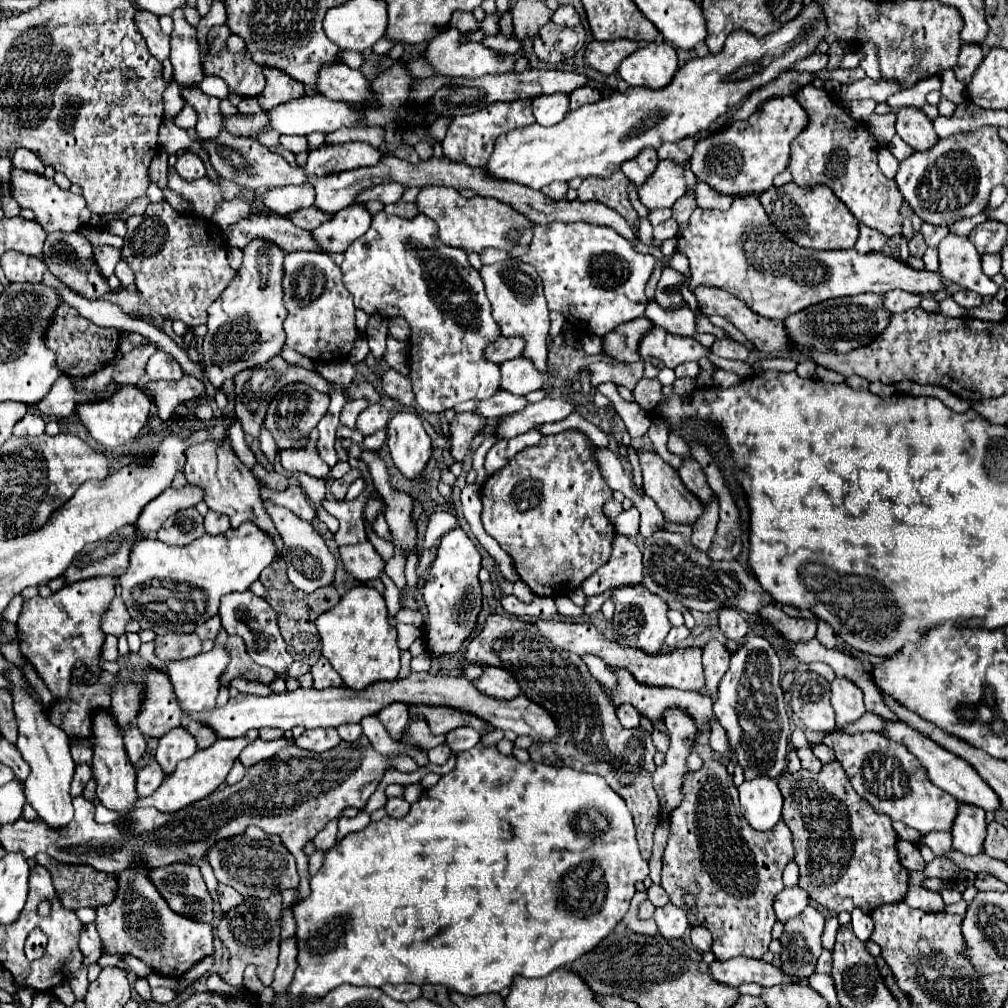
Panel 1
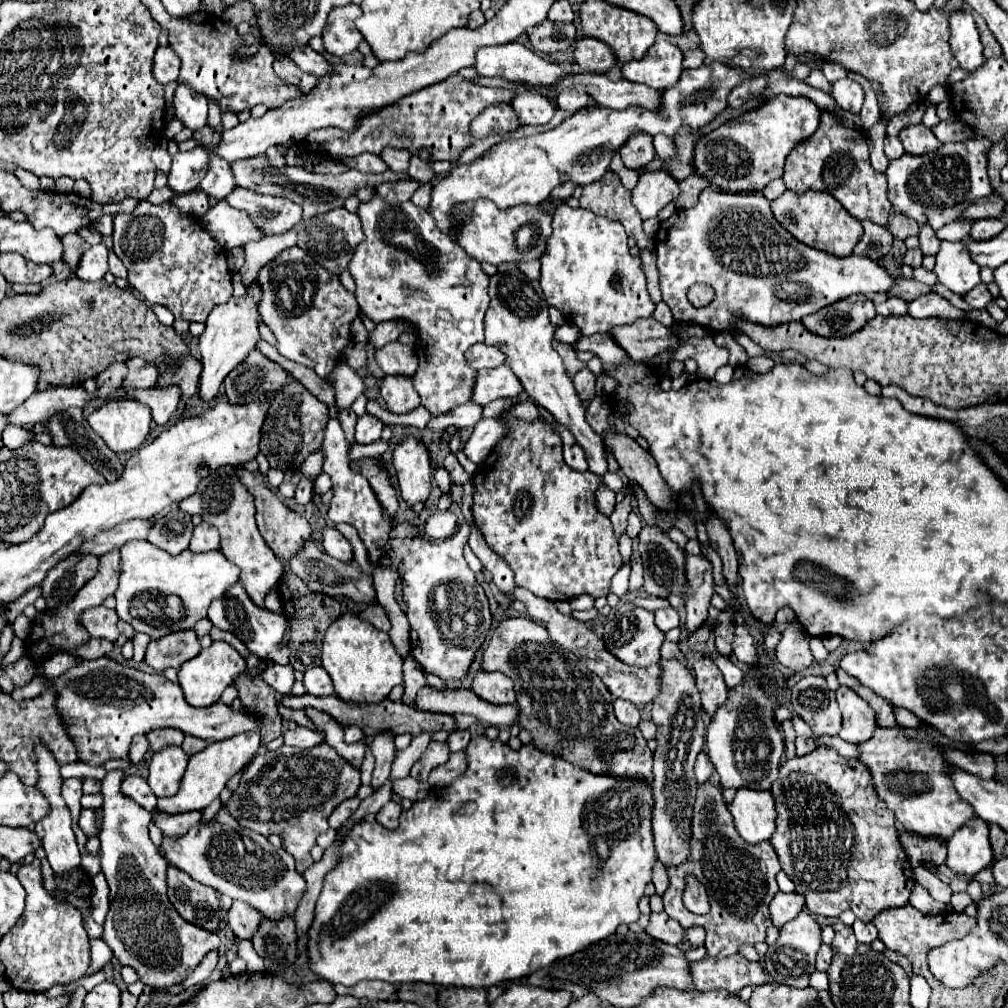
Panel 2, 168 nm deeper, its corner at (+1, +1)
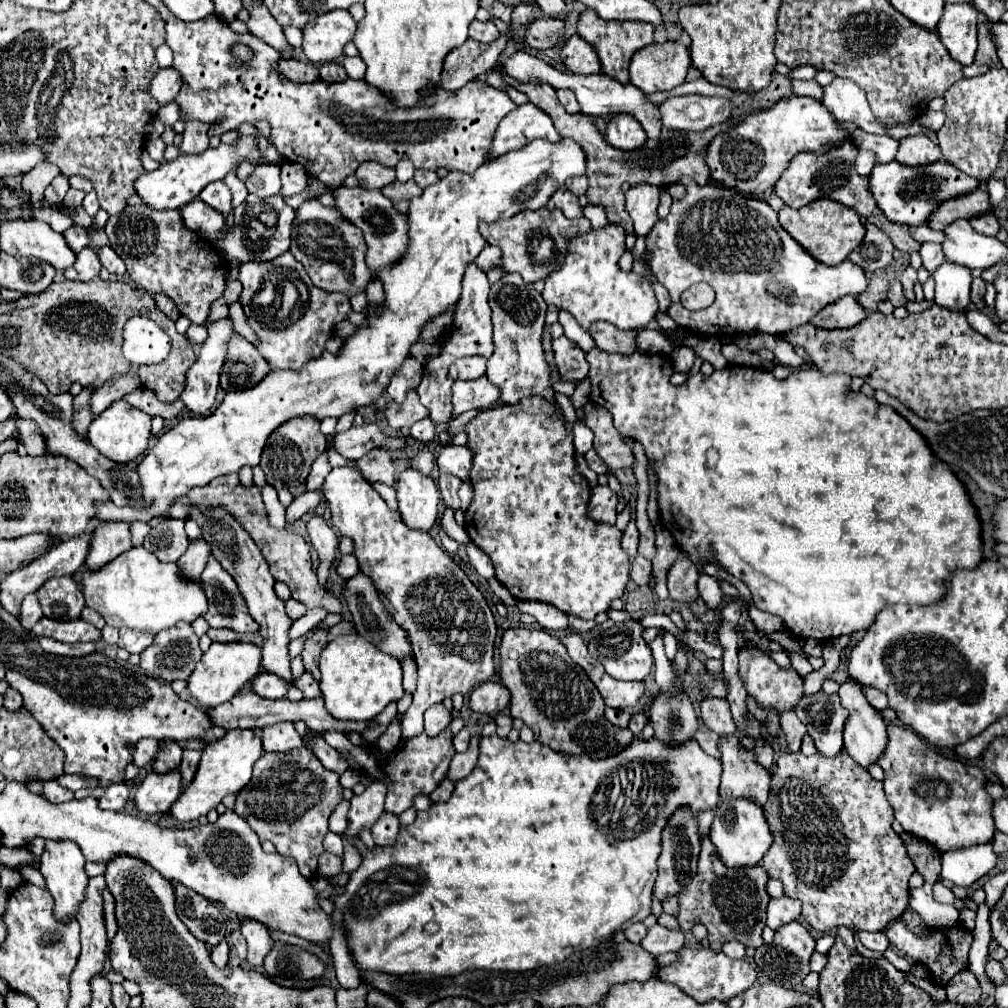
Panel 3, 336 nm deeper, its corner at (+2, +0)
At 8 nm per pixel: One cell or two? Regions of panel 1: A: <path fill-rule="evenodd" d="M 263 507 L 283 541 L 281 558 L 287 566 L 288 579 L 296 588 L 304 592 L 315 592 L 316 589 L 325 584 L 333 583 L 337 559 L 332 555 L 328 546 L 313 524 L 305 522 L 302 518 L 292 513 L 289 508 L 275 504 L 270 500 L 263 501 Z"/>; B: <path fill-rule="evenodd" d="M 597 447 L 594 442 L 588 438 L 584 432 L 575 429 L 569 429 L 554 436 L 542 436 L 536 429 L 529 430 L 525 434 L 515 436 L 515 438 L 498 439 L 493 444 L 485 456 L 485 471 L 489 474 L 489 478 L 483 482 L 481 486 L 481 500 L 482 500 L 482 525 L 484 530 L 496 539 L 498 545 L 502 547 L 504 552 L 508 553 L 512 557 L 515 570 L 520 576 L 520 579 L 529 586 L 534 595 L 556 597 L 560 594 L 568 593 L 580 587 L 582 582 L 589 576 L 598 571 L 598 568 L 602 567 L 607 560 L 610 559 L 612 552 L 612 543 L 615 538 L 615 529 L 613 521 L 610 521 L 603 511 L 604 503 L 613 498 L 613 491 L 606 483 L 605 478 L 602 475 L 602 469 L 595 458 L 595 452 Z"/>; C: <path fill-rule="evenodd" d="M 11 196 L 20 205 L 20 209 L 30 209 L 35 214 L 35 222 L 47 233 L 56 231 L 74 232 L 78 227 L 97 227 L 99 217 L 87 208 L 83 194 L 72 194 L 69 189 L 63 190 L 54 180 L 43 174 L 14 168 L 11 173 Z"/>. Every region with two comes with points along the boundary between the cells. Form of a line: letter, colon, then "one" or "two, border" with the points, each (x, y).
A: one
B: two, border (543, 436), (535, 444), (526, 446), (518, 451), (503, 467), (489, 475)
C: one

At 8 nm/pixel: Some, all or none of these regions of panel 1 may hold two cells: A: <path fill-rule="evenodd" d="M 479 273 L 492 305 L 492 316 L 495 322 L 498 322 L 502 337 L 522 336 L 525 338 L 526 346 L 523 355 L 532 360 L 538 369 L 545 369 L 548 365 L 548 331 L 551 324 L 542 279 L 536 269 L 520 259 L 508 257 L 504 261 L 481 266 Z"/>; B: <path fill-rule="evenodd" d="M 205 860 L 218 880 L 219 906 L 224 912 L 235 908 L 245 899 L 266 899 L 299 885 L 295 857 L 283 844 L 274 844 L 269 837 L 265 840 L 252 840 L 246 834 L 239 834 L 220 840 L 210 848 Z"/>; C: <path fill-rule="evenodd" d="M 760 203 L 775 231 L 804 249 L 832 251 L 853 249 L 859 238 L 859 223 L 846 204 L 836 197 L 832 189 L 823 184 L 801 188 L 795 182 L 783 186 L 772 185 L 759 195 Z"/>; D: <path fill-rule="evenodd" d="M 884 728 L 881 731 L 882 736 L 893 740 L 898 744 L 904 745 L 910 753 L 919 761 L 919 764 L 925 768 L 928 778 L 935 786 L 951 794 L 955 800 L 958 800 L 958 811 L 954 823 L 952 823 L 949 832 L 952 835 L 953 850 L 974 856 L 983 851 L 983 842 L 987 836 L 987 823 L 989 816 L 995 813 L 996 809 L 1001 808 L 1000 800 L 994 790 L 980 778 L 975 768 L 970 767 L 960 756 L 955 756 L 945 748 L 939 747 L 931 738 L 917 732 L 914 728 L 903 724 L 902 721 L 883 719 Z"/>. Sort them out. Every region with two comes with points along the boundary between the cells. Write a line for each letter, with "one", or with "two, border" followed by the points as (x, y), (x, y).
A: one
B: two, border (219, 883), (231, 885), (245, 898)
C: one
D: two, border (958, 803), (963, 801), (979, 805), (989, 812)

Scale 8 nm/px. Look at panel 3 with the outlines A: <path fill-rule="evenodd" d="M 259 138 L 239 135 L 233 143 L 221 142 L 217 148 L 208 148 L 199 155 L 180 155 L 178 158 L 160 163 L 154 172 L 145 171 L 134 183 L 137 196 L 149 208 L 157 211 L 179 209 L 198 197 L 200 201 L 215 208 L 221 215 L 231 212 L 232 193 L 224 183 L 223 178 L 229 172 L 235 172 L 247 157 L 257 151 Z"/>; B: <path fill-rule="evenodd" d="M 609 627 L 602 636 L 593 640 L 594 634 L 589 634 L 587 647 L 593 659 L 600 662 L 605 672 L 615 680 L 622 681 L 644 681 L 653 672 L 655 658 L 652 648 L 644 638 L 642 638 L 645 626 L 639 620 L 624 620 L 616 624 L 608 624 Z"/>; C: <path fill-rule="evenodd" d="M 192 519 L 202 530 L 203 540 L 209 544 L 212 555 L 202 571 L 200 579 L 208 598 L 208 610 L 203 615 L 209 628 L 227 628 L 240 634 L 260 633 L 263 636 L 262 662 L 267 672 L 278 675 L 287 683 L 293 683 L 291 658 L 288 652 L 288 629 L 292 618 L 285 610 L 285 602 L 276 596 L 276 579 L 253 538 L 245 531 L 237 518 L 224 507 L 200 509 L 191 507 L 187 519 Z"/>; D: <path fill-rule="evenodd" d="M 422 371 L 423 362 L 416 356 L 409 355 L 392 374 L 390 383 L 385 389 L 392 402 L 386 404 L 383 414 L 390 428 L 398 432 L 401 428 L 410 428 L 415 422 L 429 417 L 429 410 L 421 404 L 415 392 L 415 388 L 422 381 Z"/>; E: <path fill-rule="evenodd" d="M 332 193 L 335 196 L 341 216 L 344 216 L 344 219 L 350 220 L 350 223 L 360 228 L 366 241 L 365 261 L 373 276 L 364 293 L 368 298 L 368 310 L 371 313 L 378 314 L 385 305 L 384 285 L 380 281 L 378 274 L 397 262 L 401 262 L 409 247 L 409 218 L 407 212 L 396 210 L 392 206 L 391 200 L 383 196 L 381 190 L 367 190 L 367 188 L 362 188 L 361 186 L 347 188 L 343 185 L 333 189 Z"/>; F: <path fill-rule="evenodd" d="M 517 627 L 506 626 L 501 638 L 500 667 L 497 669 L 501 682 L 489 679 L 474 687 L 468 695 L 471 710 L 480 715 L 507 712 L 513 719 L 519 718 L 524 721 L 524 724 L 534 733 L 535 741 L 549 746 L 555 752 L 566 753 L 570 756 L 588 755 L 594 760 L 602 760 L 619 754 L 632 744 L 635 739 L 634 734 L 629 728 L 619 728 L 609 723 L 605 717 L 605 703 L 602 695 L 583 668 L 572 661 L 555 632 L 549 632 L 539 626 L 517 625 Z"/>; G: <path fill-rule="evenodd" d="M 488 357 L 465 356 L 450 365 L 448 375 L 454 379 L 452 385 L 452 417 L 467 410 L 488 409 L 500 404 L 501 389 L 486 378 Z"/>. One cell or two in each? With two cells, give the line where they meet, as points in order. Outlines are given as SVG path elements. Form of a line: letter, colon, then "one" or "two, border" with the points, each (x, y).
A: two, border (222, 180), (212, 180), (198, 196)
B: one
C: two, border (210, 555), (229, 573), (235, 582), (249, 615), (259, 626), (259, 632)
D: two, border (414, 389), (410, 389), (405, 394), (402, 402), (392, 401)
E: one
F: two, border (501, 681), (511, 695), (508, 701), (507, 712)
G: two, border (485, 375), (473, 379), (457, 379), (455, 381)

